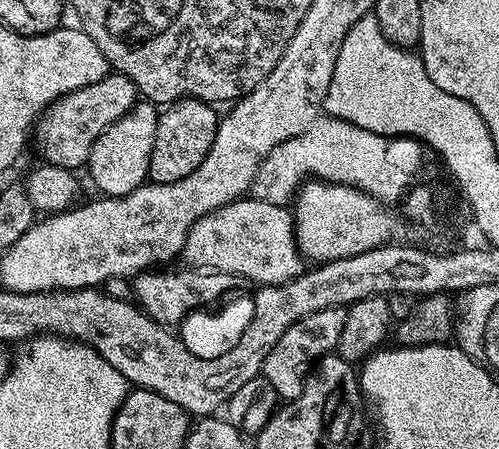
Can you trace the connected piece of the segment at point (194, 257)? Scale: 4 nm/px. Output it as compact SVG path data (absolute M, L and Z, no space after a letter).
M251 198L234 200L194 222L182 256L197 270L229 272L245 281L253 280L256 286L281 284L300 275L306 268L306 261L296 246L291 211L282 204Z

